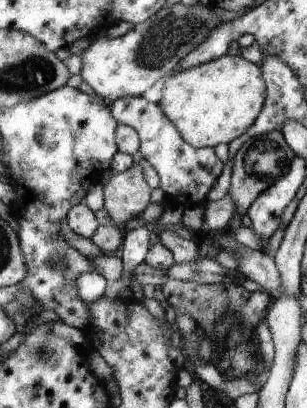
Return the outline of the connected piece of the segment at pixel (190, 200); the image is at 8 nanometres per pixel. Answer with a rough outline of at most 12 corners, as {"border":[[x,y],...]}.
{"border":[[158,103],[109,104],[177,204],[203,202],[223,164],[194,147]]}

